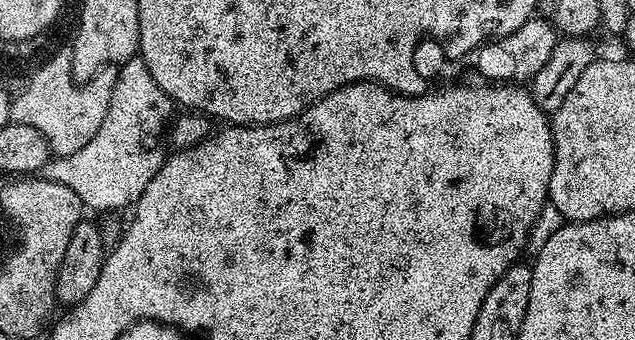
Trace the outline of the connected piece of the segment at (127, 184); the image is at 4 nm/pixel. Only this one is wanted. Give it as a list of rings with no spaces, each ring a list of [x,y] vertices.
[[[134,56],[124,63],[117,71],[117,83],[113,89],[113,95],[111,96],[111,104],[109,105],[109,111],[107,116],[103,120],[103,124],[99,128],[99,132],[95,132],[95,136],[87,144],[83,144],[83,148],[79,148],[79,152],[74,154],[66,154],[64,156],[57,156],[50,160],[43,171],[44,177],[50,178],[53,182],[64,184],[65,187],[71,188],[71,192],[75,192],[75,196],[79,196],[79,200],[90,211],[92,210],[121,210],[132,207],[141,197],[143,192],[147,188],[147,184],[151,184],[151,180],[155,176],[155,172],[159,172],[161,163],[163,161],[163,154],[157,151],[157,145],[160,144],[161,138],[163,142],[163,135],[166,133],[167,127],[170,125],[171,119],[175,114],[175,103],[173,99],[162,92],[159,88],[159,84],[155,84],[155,80],[151,76],[151,72],[147,68],[147,64],[140,58],[140,56]]]

